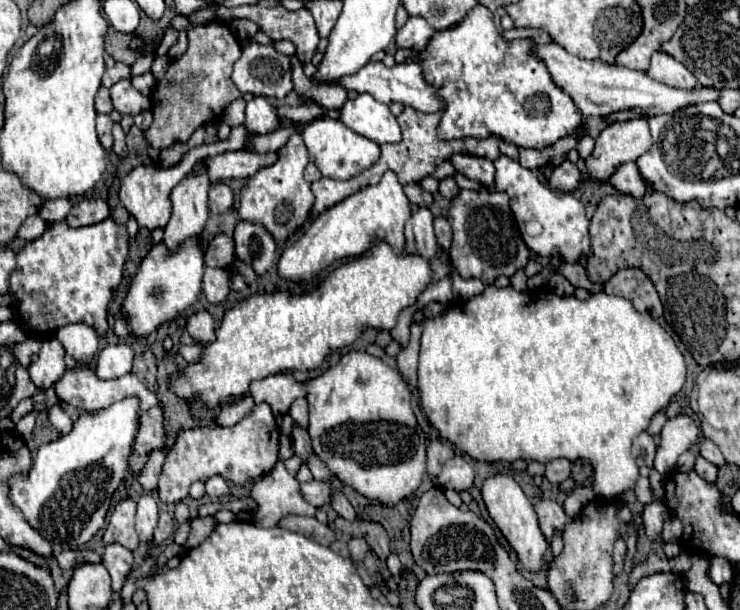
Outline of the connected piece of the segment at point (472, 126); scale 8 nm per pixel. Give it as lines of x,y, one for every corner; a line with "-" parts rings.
475,6
455,28
437,32
421,58
417,58
425,70
427,82
439,86
439,94
445,98
445,112
439,124
439,138
487,138
491,134
503,138
505,142
513,142
521,148
545,148
555,140
575,132
581,124
581,114
573,100
559,90
545,64
529,54
531,40
515,40
505,42
495,30
493,14
487,6

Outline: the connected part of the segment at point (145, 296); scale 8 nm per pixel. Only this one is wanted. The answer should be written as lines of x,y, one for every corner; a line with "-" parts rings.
197,240
185,242
175,254
169,254
163,244
157,244
143,258
141,268
133,278
133,284
123,304
123,312
127,312
133,332
137,336
149,336
159,324
171,322
179,312
187,310
201,292
203,268
203,254
199,250

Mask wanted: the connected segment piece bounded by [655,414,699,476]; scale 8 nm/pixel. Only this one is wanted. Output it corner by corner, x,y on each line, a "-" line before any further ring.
685,414
667,420
667,424
663,426
661,444
659,444
657,456
655,456
655,470
663,476
669,474
675,468
677,458
685,450
691,448
697,434
699,434
699,428
697,428
695,420

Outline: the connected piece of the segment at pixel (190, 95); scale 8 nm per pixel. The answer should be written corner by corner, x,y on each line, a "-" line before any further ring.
219,22
197,26
189,30
189,48
179,58
173,60
165,76
157,82
151,94
153,126
145,132
153,148
167,148
173,142
187,142
191,134
215,118
221,118
223,110
235,98
249,100
251,96
241,94
231,82
233,64
241,56
241,44
233,36
231,28

